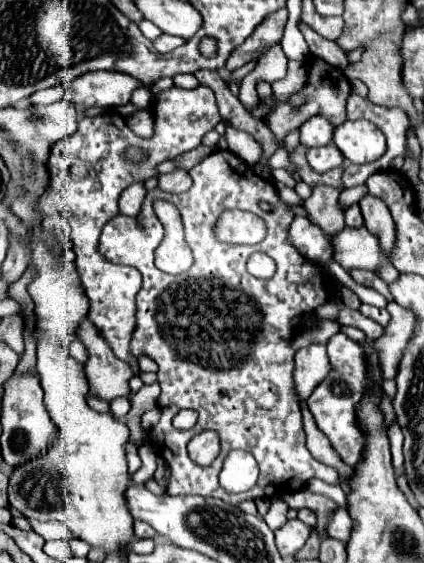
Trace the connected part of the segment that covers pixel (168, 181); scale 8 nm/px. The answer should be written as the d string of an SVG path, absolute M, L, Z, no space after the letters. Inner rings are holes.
M177 168L165 176L159 176L159 188L165 192L187 192L191 188L191 184L193 184L193 180L191 180L189 172L181 170L181 168Z

